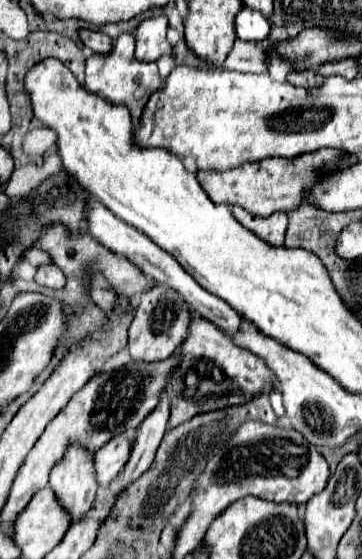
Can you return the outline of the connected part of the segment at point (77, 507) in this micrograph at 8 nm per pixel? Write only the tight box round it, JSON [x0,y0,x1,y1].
[50,444,98,522]

